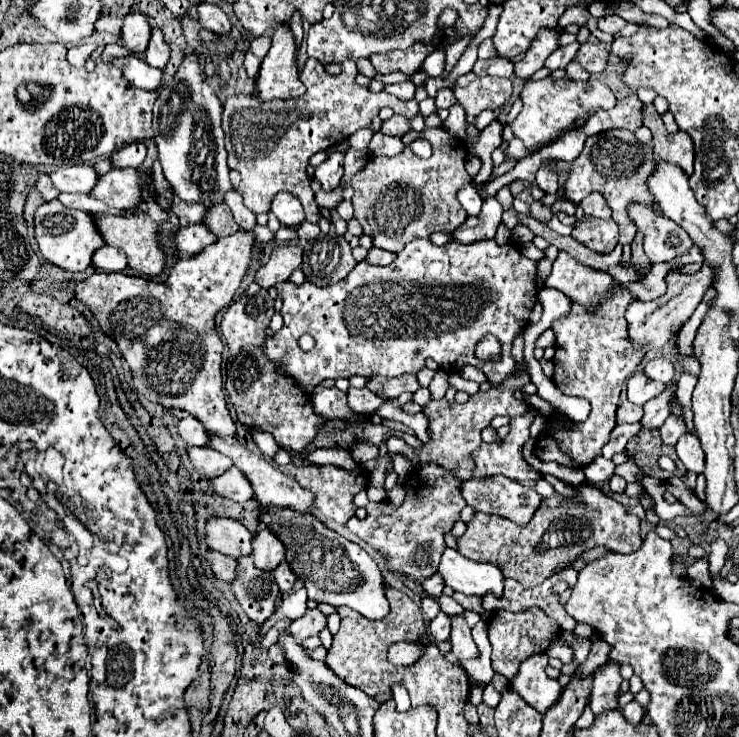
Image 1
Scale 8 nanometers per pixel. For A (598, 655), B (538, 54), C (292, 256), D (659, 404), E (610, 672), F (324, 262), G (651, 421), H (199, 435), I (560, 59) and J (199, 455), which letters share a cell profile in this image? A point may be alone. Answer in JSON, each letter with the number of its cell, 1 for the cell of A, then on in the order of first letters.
{"A":1,"B":2,"C":3,"D":4,"E":5,"F":6,"G":4,"H":7,"I":8,"J":9}

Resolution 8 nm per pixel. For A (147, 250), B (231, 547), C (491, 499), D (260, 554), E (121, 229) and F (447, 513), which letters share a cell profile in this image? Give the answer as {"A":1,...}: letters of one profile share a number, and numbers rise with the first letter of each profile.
{"A":1,"B":2,"C":3,"D":4,"E":1,"F":5}

